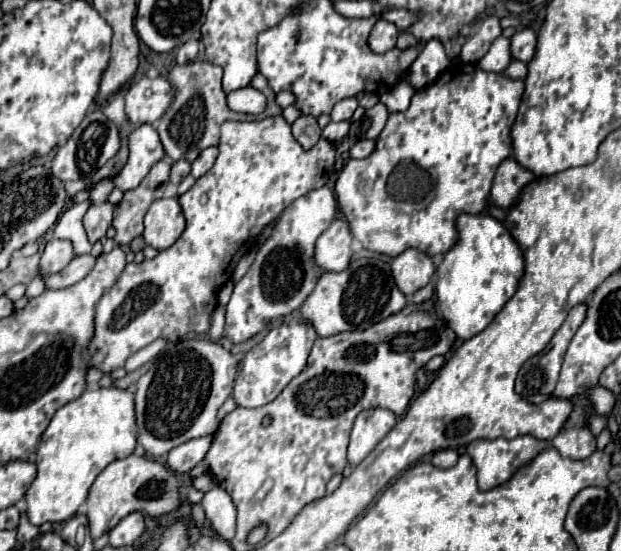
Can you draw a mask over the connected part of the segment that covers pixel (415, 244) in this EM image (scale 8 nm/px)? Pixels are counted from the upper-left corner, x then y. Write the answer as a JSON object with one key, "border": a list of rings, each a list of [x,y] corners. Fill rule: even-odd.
{"border":[[[455,63],[453,67],[459,67],[457,75],[445,71],[433,85],[413,95],[405,113],[389,115],[387,125],[377,139],[373,157],[351,159],[339,171],[335,183],[339,209],[345,215],[353,237],[369,251],[389,257],[397,257],[405,249],[417,249],[429,257],[447,253],[459,239],[455,225],[457,217],[461,213],[479,215],[485,211],[497,165],[513,153],[511,125],[515,123],[525,83],[509,79],[503,73],[487,73],[477,65]],[[437,203],[439,211],[429,213],[429,207]]]}

